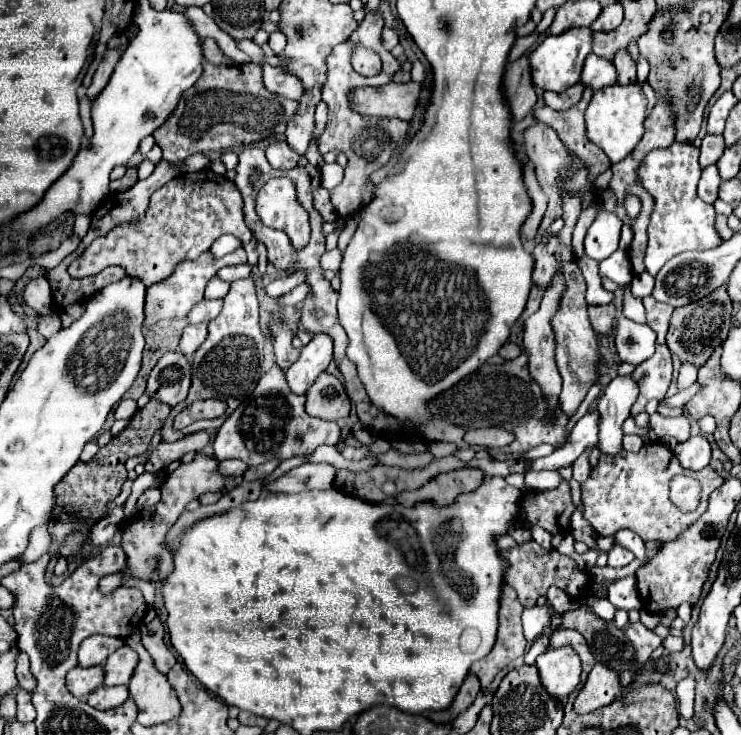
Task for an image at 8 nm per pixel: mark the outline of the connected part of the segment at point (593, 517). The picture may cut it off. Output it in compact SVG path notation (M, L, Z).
M659 440L643 444L637 454L627 450L621 450L619 454L615 454L615 458L607 458L607 454L601 454L597 466L591 470L591 476L581 484L581 502L585 506L585 518L601 536L611 536L617 530L629 528L637 532L645 542L675 540L683 530L687 530L687 526L695 522L695 518L699 518L707 510L709 494L725 482L711 466L705 466L701 472L693 472L691 476L697 478L703 486L703 496L695 512L683 514L669 502L669 480L675 474L685 472L689 470L685 470L675 458L675 454Z

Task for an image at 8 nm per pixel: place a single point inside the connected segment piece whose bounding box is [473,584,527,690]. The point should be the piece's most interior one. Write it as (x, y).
(510, 644)

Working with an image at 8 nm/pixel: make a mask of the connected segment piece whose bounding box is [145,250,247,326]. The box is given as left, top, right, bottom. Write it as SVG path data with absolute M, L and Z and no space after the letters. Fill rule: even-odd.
M235 250L233 254L227 254L221 258L211 258L207 252L201 254L197 260L191 262L181 262L173 276L165 282L153 284L151 288L147 288L147 304L145 304L145 326L147 324L155 324L157 320L165 320L165 318L185 318L187 312L199 302L203 300L203 290L205 284L209 282L211 276L217 274L219 268L243 264L247 262L247 252L245 250Z

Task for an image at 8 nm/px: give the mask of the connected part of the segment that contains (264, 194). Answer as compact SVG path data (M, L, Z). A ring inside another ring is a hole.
M289 178L269 180L257 194L255 212L265 226L281 228L295 248L303 248L309 240L309 214L295 196L295 184ZM265 210L265 220L261 212Z

